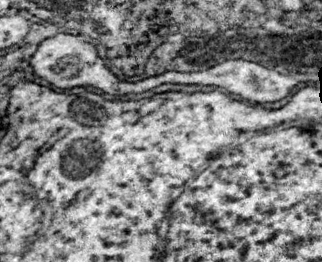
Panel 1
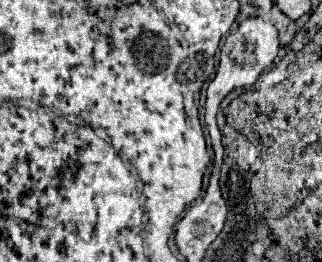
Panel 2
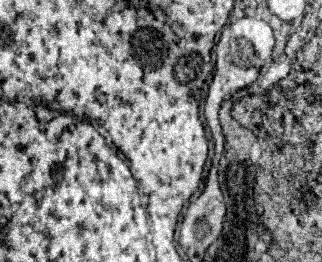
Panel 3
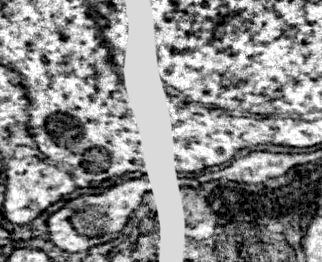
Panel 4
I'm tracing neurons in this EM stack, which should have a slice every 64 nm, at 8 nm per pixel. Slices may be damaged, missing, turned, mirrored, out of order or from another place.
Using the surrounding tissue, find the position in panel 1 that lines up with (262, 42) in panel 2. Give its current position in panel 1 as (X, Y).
(57, 49)

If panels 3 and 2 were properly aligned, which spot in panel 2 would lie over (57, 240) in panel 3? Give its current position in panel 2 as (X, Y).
(56, 238)

